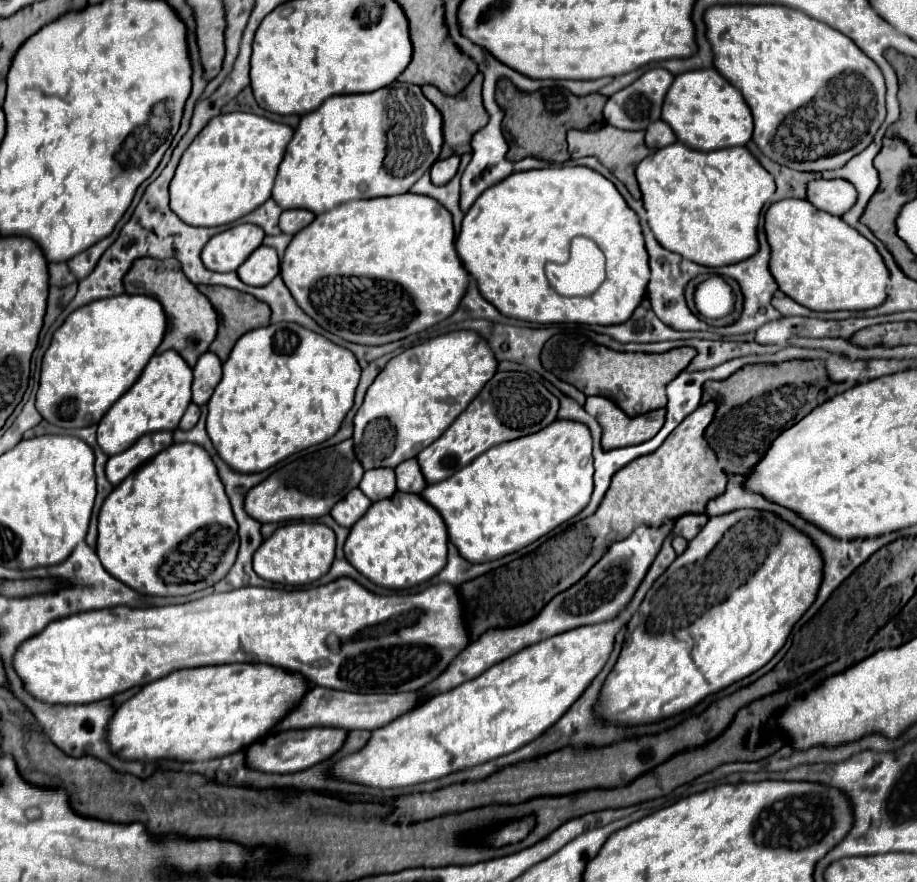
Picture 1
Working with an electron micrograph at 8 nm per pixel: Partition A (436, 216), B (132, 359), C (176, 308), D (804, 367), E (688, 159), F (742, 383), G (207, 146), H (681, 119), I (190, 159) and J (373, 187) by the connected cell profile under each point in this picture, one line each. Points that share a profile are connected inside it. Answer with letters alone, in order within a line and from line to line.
A
B
C
D F
E
G I
H
J

